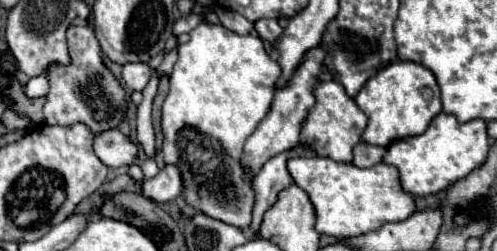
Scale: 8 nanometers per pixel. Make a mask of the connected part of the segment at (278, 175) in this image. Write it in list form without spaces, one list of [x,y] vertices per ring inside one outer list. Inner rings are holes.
[[[297,144],[295,148],[281,152],[263,164],[259,174],[253,178],[253,190],[257,194],[257,202],[253,206],[251,232],[259,232],[263,212],[269,206],[273,206],[273,202],[277,200],[277,194],[293,182],[289,170],[287,170],[287,160],[295,158],[295,156],[313,156],[313,154],[315,154],[315,150],[309,144]]]

